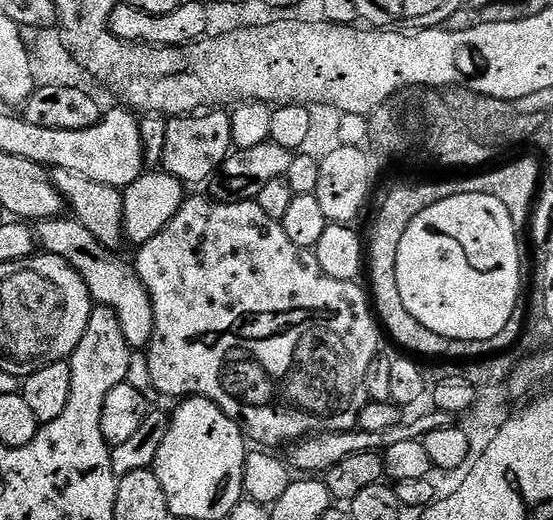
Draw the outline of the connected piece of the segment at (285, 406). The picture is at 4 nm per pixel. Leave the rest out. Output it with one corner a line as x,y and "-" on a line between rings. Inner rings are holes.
185,198
182,209
178,209
178,213
164,226
162,233
139,244
137,251
140,252
134,258
136,272
142,285
146,285
154,309
154,333
146,348
153,392
157,396
169,395
175,401
183,401
189,397
214,401
234,422
240,424
245,436
251,442
252,439
256,442
253,444
264,449
280,449
276,447
283,448
298,439
321,435
327,431
353,430
360,422
362,409
370,402
366,389
366,369
370,369
370,361
374,361
381,350
382,331
374,314
369,292
365,288
363,291
359,282
338,281
322,273
322,265
318,265
315,254
294,245
294,241
286,237
283,222
274,217
266,217
266,213
262,213
255,201
220,202
224,203

